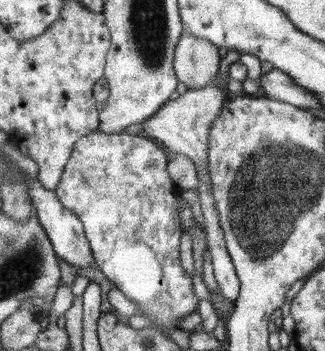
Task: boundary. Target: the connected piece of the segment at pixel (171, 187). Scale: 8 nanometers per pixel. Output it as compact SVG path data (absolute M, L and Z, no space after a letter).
M99 128L79 138L73 146L69 162L54 190L63 207L81 221L93 258L101 273L147 315L154 328L165 333L177 330L179 323L197 309L199 299L193 292L191 274L181 267L180 238L184 233L179 205L182 191L167 172L166 151L150 138L126 132L107 134Z

